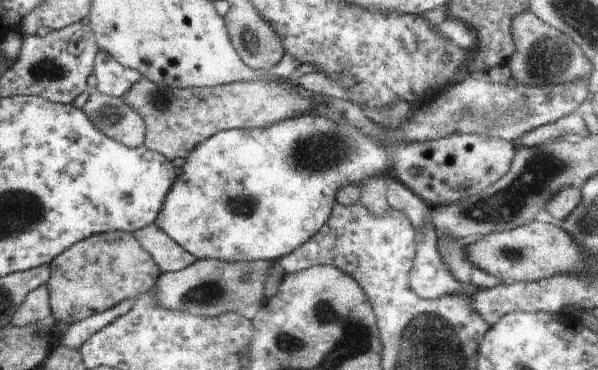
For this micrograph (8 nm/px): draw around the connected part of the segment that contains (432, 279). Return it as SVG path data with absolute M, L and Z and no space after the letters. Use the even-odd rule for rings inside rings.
M429 221L423 231L423 239L417 242L417 255L411 272L413 291L425 299L468 293L469 286L457 281L449 271L439 244L440 237Z

